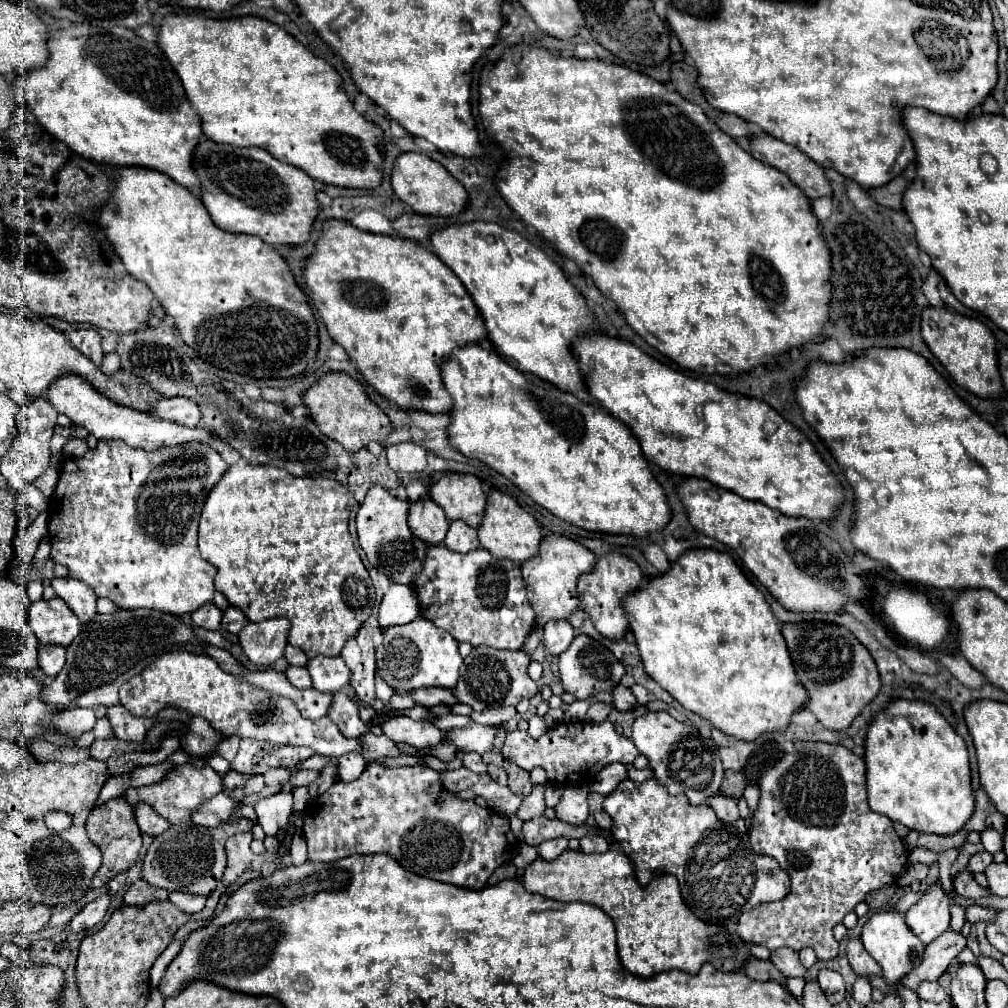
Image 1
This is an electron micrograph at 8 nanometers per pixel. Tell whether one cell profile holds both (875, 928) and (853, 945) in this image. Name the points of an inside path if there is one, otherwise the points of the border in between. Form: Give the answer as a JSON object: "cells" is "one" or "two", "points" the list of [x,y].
{"cells":"two","points":[[860,938],[866,951],[882,968],[882,977]]}

